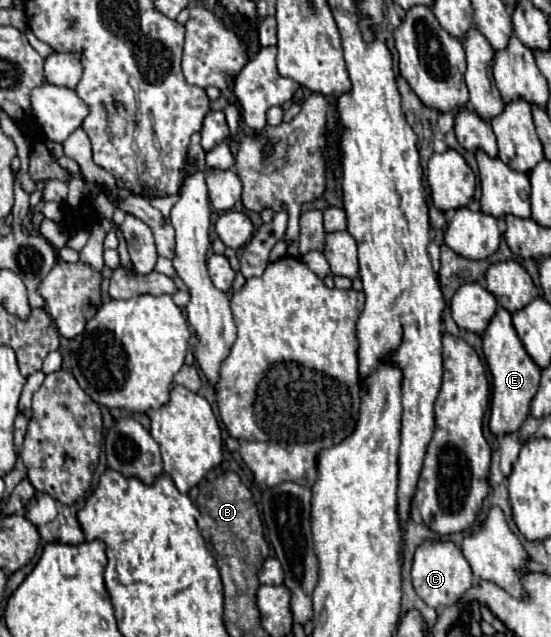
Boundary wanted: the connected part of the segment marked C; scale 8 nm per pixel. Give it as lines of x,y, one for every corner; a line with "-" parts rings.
425,539
415,549
413,557
413,569
411,569
411,581
415,587
415,593
433,609
439,605
453,605
457,599
475,583
475,577
471,573
471,567
467,559
463,557
461,549
453,541
431,541

